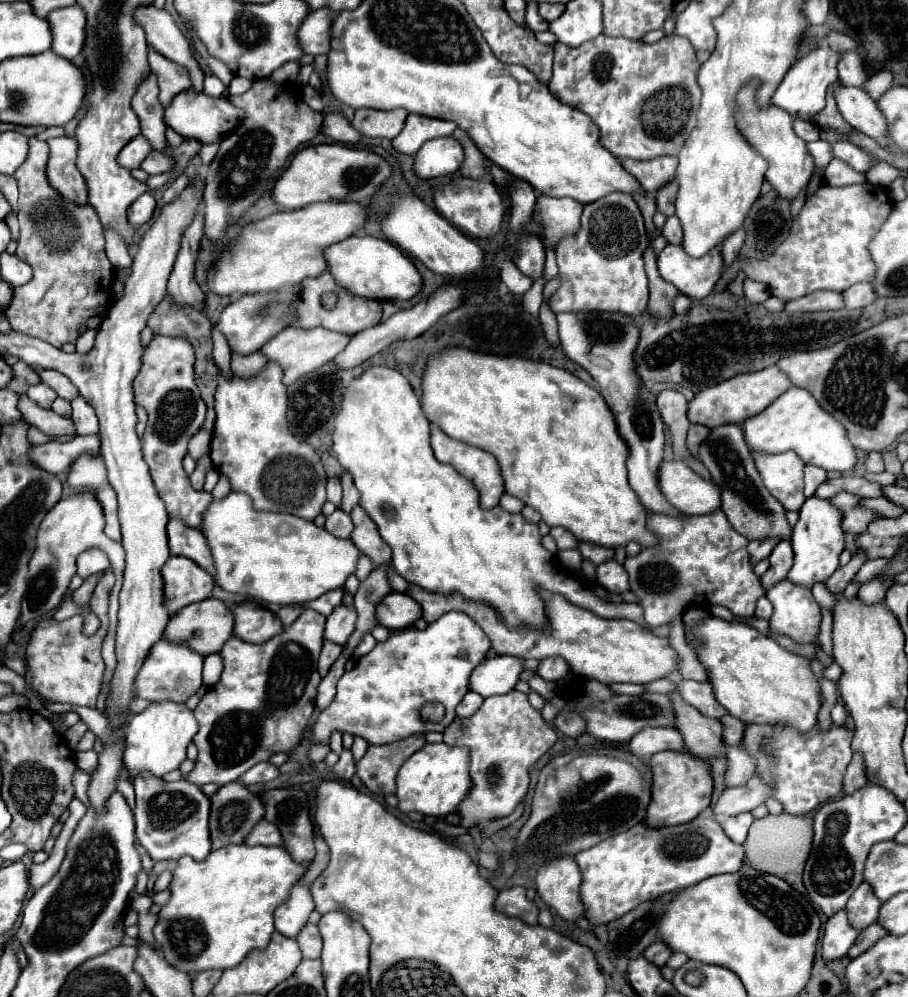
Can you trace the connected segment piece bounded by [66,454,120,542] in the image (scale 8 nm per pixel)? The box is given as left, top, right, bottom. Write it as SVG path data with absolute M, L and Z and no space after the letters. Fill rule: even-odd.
M82 454L70 466L66 482L76 492L90 492L100 502L104 516L106 516L106 536L120 542L120 522L116 512L116 494L106 478L106 466L100 454Z

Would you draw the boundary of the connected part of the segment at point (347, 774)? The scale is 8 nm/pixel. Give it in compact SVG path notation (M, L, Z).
M344 750L344 752L340 754L340 760L338 760L330 770L335 774L338 774L340 778L350 780L350 778L354 776L354 772L356 772L356 764L354 764L352 752L350 752L350 750Z

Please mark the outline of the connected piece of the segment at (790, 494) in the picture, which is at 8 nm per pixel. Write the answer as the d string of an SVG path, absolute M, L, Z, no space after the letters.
M750 450L754 464L764 480L768 492L786 508L786 510L800 510L804 504L804 480L802 470L804 462L794 452L782 454L762 454Z

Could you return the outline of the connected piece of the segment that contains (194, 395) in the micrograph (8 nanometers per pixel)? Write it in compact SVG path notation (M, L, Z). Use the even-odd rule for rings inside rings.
M154 336L142 356L142 368L134 380L136 404L148 412L148 424L144 430L144 460L150 466L150 476L158 488L160 498L166 504L170 516L182 518L192 528L200 528L202 514L208 508L212 496L198 492L190 486L188 474L182 468L182 458L188 452L188 440L202 426L206 416L206 404L200 398L200 390L194 382L194 348L184 338Z

